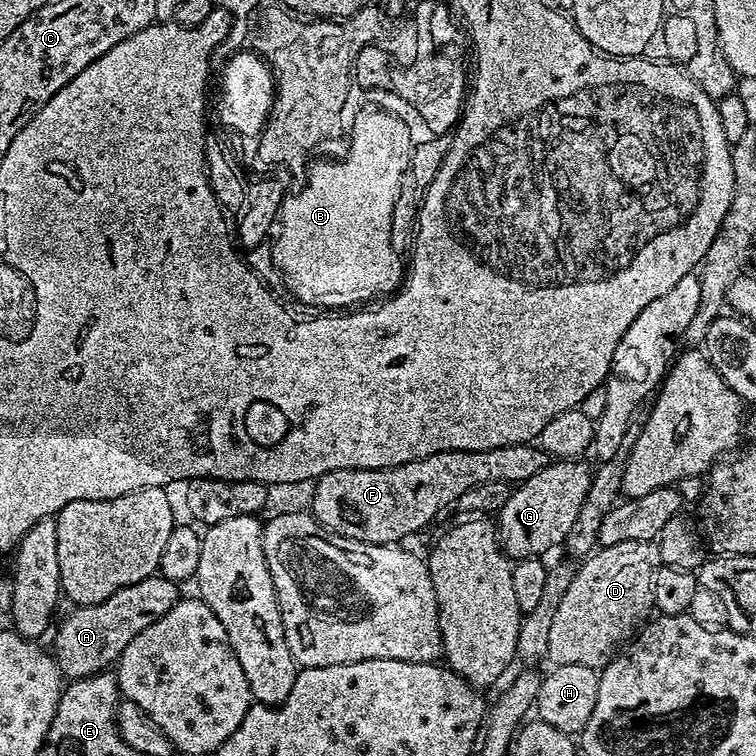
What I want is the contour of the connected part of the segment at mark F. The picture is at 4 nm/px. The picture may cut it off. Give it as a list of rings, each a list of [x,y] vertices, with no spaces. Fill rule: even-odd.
[[[529,442],[482,451],[439,451],[438,454],[390,468],[343,468],[325,472],[315,481],[316,489],[312,492],[310,515],[323,528],[329,528],[339,536],[354,538],[358,542],[367,544],[395,545],[420,531],[435,518],[440,510],[450,504],[452,506],[466,491],[488,482],[524,483],[534,474],[540,473],[551,462],[551,457],[541,450],[539,445]]]

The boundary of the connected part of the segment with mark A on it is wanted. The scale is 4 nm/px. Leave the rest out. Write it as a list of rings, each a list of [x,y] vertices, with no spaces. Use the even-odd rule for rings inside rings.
[[[157,574],[142,578],[142,582],[134,582],[134,586],[126,586],[97,604],[73,607],[71,609],[73,612],[61,622],[60,629],[56,632],[54,659],[61,677],[67,678],[69,681],[81,680],[87,676],[95,676],[97,672],[111,669],[120,659],[122,650],[126,650],[126,646],[130,646],[130,642],[134,638],[138,638],[138,634],[142,634],[142,630],[146,630],[146,626],[158,622],[158,618],[162,618],[162,614],[169,612],[181,600],[182,592],[180,591],[182,591],[181,585]]]

